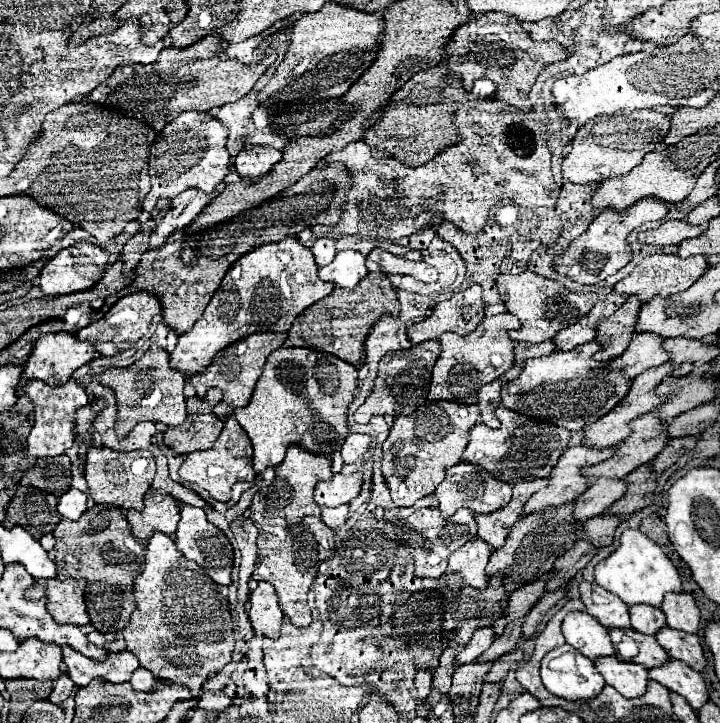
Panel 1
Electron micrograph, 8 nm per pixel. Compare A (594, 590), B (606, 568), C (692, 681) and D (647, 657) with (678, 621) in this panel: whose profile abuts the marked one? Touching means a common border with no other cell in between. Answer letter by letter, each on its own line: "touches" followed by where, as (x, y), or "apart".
A: apart
B: touches (666, 595)
C: apart
D: apart

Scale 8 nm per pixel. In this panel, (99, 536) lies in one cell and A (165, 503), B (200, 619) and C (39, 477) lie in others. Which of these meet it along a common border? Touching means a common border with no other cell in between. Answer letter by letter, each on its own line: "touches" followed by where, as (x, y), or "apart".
A: touches (130, 528)
B: touches (132, 587)
C: apart

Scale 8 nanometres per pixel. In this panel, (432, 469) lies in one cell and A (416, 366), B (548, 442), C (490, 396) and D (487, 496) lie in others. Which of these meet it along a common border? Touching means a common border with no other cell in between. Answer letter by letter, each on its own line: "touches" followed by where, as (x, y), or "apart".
A: touches (414, 412)
B: touches (467, 440)
C: touches (478, 411)
D: touches (444, 475)

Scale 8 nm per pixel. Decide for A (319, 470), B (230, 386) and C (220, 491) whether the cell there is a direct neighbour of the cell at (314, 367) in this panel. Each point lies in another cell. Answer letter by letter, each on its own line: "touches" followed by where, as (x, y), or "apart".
A: touches (303, 448)
B: touches (258, 378)
C: touches (249, 440)

